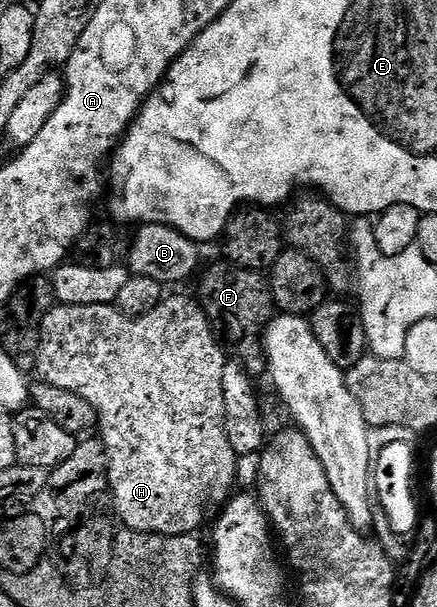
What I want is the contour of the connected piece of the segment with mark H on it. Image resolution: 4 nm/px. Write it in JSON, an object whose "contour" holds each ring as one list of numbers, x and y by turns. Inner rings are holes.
{"contour":[[192,295,169,296,157,303,149,312,141,315,125,315,113,304,63,304,58,303,49,309,49,313,41,323,41,345,37,351,35,372,40,379,51,386,60,386,63,390,71,390,71,394,79,394,91,402,97,412,96,431,105,445,107,457,108,491,111,493,111,504,114,504,115,515,121,523,133,528,136,532,160,532,164,536,184,536,196,533,197,527,205,520,212,504,224,505,234,491,233,483,237,480,237,463,239,457,231,450,229,435,225,429,225,403,223,402,223,366,227,356,217,345,218,333,209,323,207,314,200,303]]}

